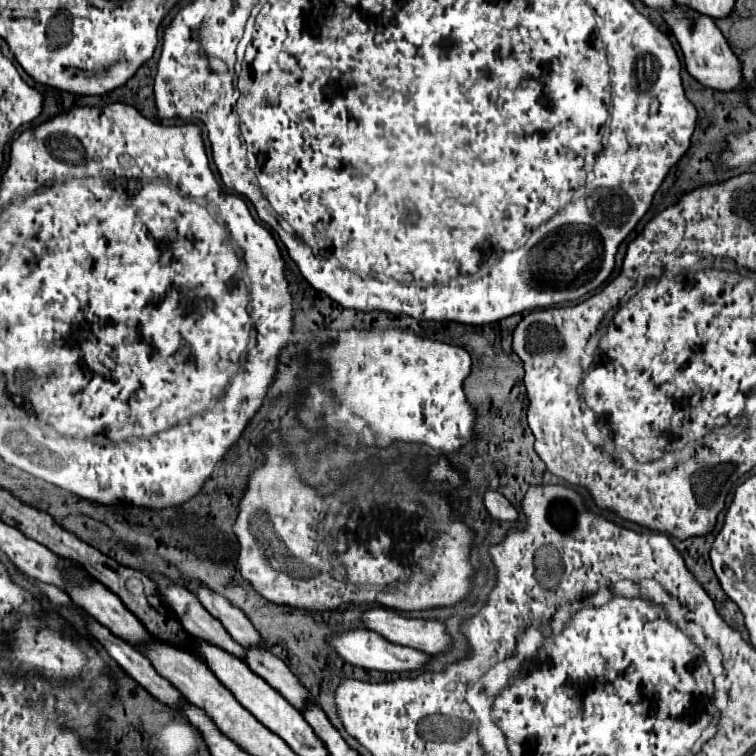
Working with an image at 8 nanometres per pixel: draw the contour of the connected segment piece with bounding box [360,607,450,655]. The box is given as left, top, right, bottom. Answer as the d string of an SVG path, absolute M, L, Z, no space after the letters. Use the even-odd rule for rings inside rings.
M370 607L360 613L364 629L374 631L394 645L420 649L428 655L436 655L450 647L450 639L440 621L404 617L386 607Z

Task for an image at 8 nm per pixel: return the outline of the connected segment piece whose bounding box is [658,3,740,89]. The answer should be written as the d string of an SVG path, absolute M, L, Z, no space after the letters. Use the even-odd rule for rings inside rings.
M678 3L670 9L658 9L658 13L664 17L668 27L672 29L674 37L678 39L678 45L684 53L686 69L696 81L700 81L702 85L712 87L712 89L734 89L740 83L740 61L738 61L738 57L734 57L724 35L720 33L716 23L708 15L698 13L686 5L678 5Z

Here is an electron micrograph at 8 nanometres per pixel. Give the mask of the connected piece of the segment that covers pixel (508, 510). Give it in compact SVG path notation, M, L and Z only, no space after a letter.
M490 487L484 493L484 507L494 519L500 519L500 521L516 521L518 519L518 511L508 503L508 499Z

